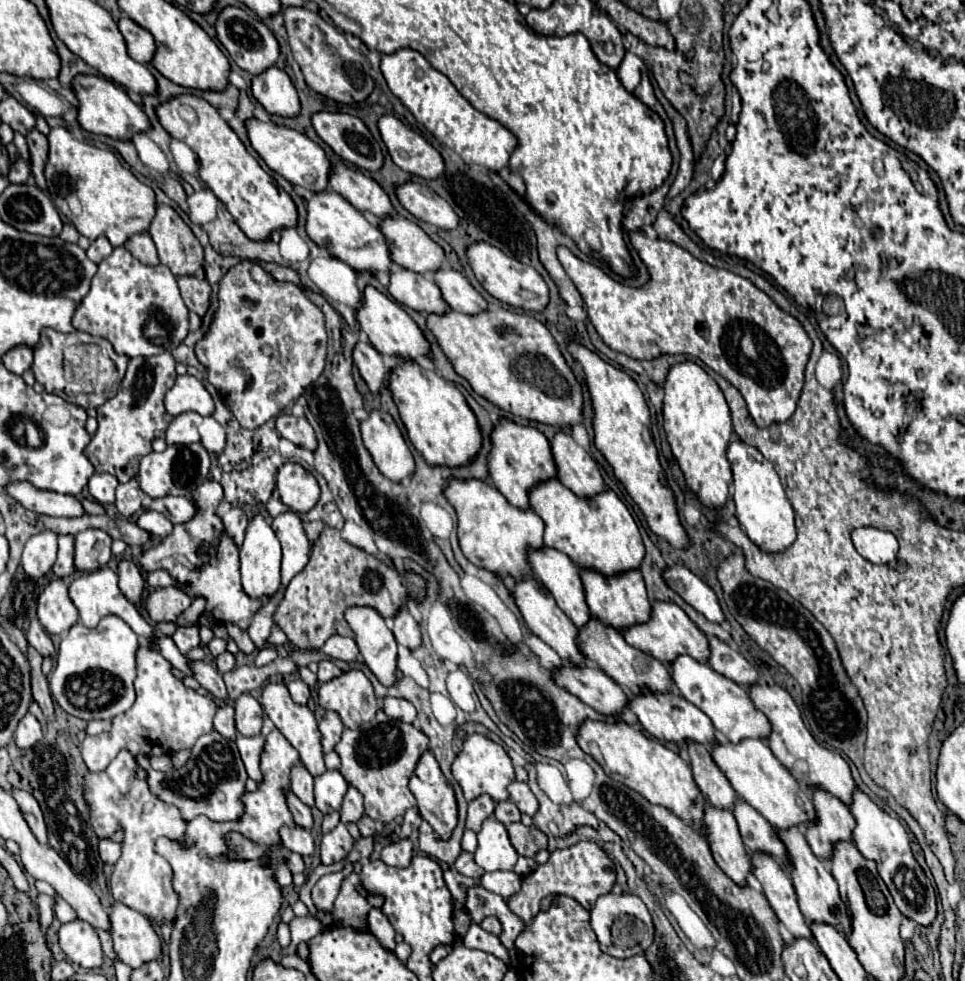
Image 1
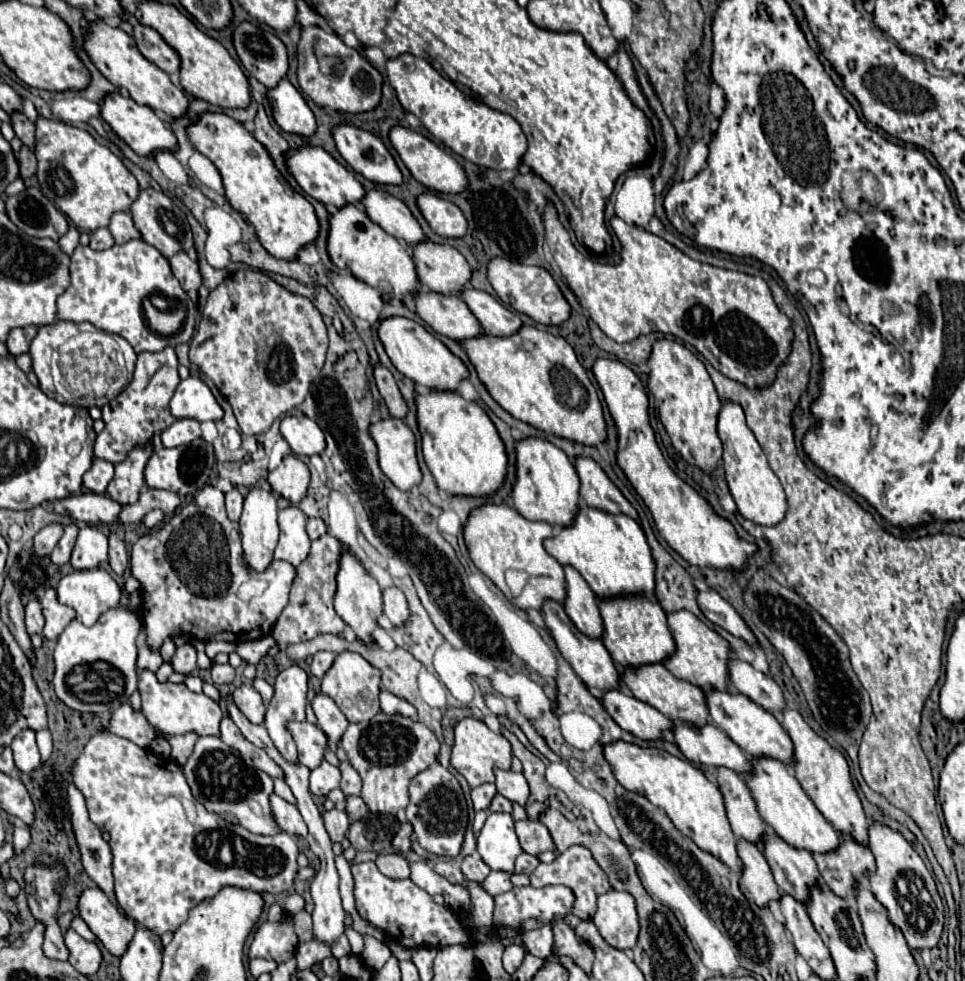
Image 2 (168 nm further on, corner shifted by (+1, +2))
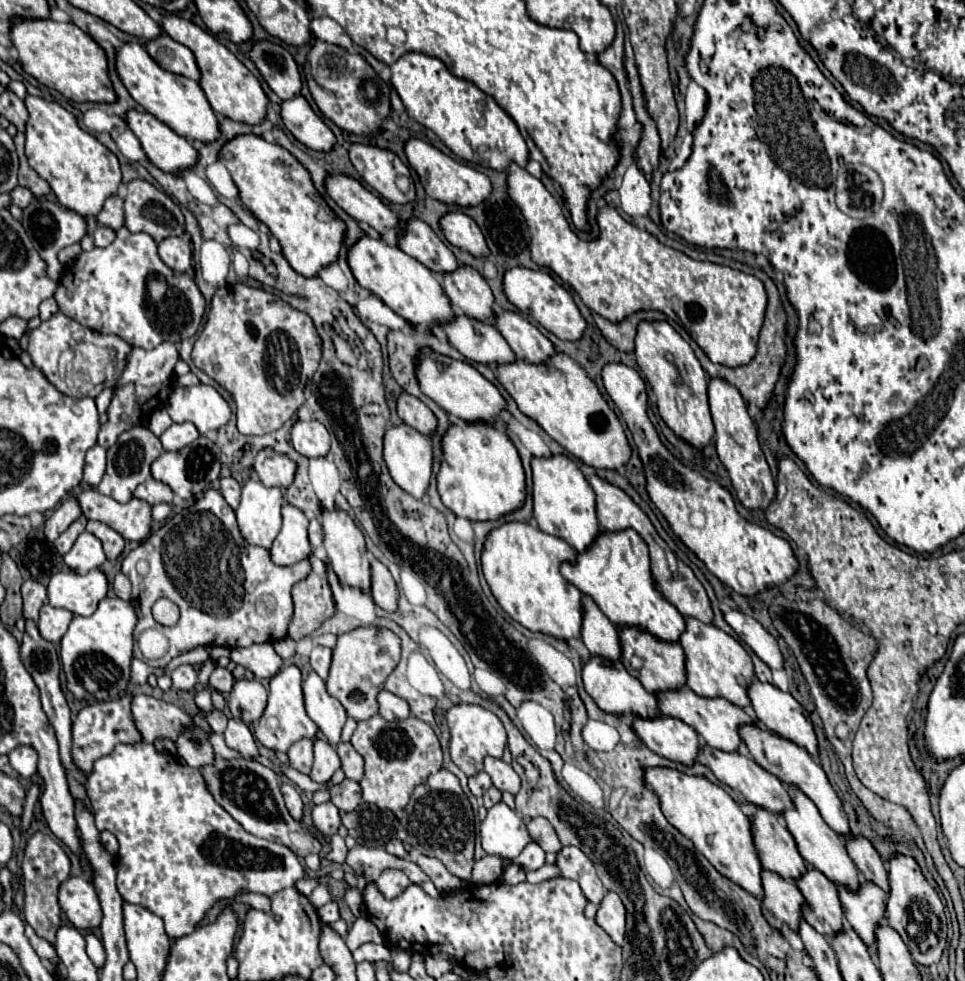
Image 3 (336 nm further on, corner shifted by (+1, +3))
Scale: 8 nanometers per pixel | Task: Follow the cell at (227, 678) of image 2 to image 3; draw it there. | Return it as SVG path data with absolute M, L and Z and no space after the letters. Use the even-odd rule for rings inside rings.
M215 668L211 678L209 678L209 686L215 688L217 692L221 692L223 696L227 696L231 692L233 682L235 680L233 680L233 676L231 676L231 672L227 668Z

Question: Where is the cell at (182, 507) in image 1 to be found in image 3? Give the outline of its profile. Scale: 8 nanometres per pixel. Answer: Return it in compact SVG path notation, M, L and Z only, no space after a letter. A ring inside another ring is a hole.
M149 478L145 484L139 484L137 490L133 492L135 498L141 498L149 504L159 504L159 502L173 502L173 492L165 488L165 484Z

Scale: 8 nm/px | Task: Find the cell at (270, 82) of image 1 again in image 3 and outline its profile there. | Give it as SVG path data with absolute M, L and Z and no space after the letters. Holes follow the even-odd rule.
M303 96L285 100L281 106L281 116L289 132L307 148L319 152L331 152L337 138L331 128L313 112Z

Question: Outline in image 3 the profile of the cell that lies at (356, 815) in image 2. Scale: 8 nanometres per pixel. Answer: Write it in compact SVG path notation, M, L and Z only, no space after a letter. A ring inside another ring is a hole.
M345 778L341 784L335 784L329 794L331 794L331 802L341 812L353 812L353 808L357 808L361 802L361 786L357 780L351 778Z

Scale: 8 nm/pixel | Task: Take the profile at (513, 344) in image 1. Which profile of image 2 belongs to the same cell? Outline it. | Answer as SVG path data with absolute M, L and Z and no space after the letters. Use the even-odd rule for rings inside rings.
M521 325L519 331L509 337L495 337L483 333L481 337L463 339L461 347L465 349L471 365L475 367L481 383L487 387L491 397L515 419L521 419L549 435L565 437L585 445L599 445L605 439L605 419L597 391L587 379L585 369L579 365L573 347L563 337L551 335L549 331L537 329L533 325Z

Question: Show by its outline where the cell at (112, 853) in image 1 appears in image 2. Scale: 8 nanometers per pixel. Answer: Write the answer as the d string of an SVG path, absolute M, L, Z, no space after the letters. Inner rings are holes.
M69 785L69 809L71 823L75 829L75 837L81 849L81 861L87 875L107 893L107 897L115 903L113 897L113 875L111 875L111 849L109 843L101 837L101 829L89 819L85 801L73 785Z

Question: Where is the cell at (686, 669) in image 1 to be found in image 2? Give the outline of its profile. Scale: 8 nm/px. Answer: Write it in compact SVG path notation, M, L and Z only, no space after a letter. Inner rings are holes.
M719 689L705 691L705 701L707 701L713 723L719 729L723 729L745 753L753 757L759 757L759 755L773 757L783 763L793 761L793 743L789 735L785 733L785 729L781 727L781 723L767 709L759 707L743 693L729 693L729 691L719 691Z

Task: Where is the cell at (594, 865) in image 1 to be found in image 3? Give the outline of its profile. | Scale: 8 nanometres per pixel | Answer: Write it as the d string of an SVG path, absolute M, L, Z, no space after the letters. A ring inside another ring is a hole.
M565 846L557 854L557 866L561 868L561 876L579 882L587 900L591 900L593 904L601 904L605 888L595 872L593 862L577 846Z

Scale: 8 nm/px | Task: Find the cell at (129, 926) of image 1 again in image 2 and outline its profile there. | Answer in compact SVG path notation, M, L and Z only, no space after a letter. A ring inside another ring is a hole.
M87 889L81 893L79 915L113 957L125 955L125 949L137 931L137 923L121 913L101 889Z

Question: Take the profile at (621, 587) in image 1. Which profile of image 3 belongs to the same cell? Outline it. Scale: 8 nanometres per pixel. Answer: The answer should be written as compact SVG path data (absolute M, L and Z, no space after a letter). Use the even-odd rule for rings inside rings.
M623 626L619 630L619 638L623 648L623 654L621 654L623 666L631 676L635 676L645 686L647 692L659 694L665 690L679 690L685 684L685 652L681 644L657 640L649 632L643 632L641 628L629 628L629 626ZM633 656L637 656L643 662L631 662Z

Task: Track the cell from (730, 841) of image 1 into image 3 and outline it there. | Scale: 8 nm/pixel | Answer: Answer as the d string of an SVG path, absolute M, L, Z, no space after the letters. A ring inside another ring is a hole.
M763 870L763 890L765 898L761 900L765 918L775 930L781 930L787 924L793 932L799 932L799 924L803 920L805 898L799 892L793 880L781 880L781 876L773 876L773 872Z

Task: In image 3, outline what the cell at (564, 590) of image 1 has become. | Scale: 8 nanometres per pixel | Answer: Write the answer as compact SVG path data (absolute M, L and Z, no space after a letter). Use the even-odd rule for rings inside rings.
M583 596L583 628L581 628L581 640L589 648L593 656L601 656L605 660L619 660L621 658L621 644L619 644L619 630L617 626L589 600L589 596Z

